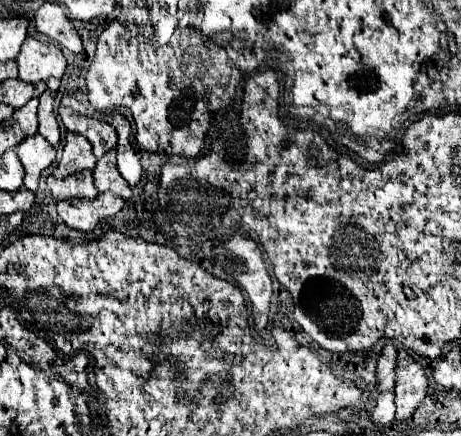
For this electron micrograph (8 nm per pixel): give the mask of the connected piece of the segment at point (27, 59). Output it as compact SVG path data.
M28 36L22 44L16 64L20 70L18 78L30 84L46 82L48 78L62 78L66 70L66 58L62 50L54 44L42 44L32 36Z

